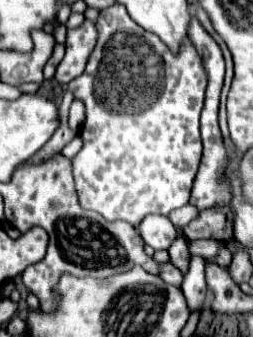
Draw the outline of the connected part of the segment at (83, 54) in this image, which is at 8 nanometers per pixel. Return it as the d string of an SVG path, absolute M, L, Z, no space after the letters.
M85 21L77 29L67 29L65 57L57 65L57 71L55 71L57 83L65 85L85 71L85 65L95 47L95 41L97 41L97 29L91 21Z

